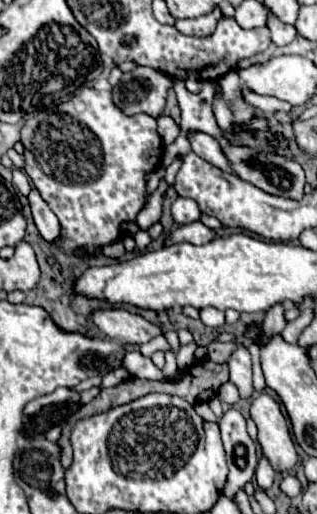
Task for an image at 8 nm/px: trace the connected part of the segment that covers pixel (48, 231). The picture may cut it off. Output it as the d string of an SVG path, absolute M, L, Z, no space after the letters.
M36 189L30 191L28 201L30 201L32 217L34 217L34 223L36 223L38 231L40 231L40 235L46 241L54 241L60 235L60 225L58 225L56 215L52 213L52 209L48 207L48 203L40 197L40 193Z

